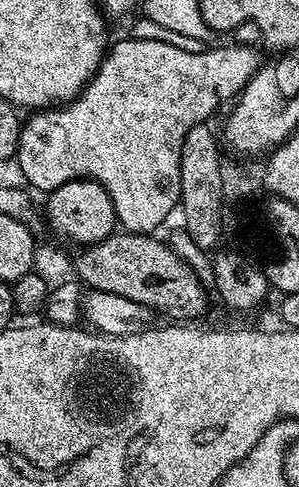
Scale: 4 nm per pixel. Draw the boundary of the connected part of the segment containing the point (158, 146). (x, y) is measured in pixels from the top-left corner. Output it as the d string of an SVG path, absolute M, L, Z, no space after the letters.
M124 37L119 43L111 42L108 50L98 67L98 72L90 79L89 85L85 87L76 98L70 103L64 103L56 107L47 107L38 109L33 112L34 115L29 120L23 122L22 132L20 133L20 141L18 142L18 154L16 156L16 164L22 170L22 175L27 179L29 186L35 192L43 191L49 193L55 191L60 185L64 185L68 181L76 181L77 179L91 179L100 184L108 193L108 197L112 197L112 205L114 206L114 218L119 224L122 223L127 232L130 233L154 233L157 227L169 217L175 214L176 208L179 206L181 197L180 187L180 157L181 149L184 146L184 139L188 135L188 131L195 124L205 124L218 107L221 99L231 96L237 97L242 94L242 90L246 88L246 82L258 72L260 60L258 60L258 51L254 47L214 47L211 46L204 52L188 53L183 49L178 49L174 45L166 44L164 41L154 40L138 40L131 37Z

